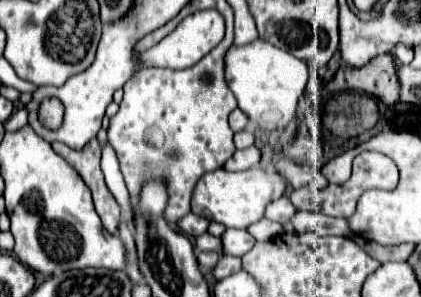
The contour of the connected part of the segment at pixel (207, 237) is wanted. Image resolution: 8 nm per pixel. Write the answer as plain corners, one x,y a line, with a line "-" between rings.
201,234
201,236
197,236
195,248
197,248
197,252
213,250
213,252
217,252
219,256
223,256
223,242
221,242
221,238
215,238
215,236
211,236
211,234

